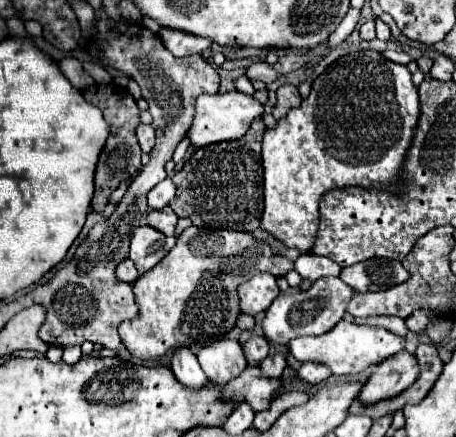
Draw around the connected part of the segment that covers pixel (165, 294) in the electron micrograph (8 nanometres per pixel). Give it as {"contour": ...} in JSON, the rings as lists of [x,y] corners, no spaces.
{"contour":[[[190,226],[180,234],[176,246],[150,272],[142,274],[134,282],[134,294],[136,294],[136,304],[140,312],[134,320],[126,320],[120,324],[118,328],[120,338],[128,348],[128,352],[140,360],[160,358],[180,346],[212,344],[220,340],[236,324],[236,318],[240,314],[236,288],[242,282],[256,276],[258,272],[270,272],[270,274],[276,274],[276,278],[280,278],[280,276],[286,276],[290,270],[294,270],[292,260],[286,260],[284,256],[274,254],[270,244],[266,244],[264,240],[254,240],[250,232],[206,230],[206,228]]]}

